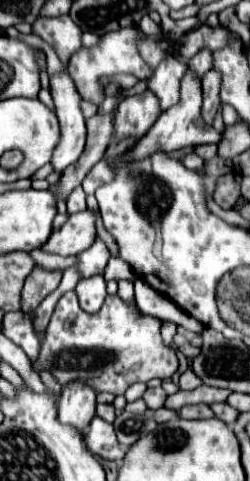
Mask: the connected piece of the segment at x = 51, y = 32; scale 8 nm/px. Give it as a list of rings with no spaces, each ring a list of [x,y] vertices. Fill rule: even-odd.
[[[68,16],[40,18],[38,22],[34,22],[34,34],[44,38],[52,46],[54,44],[64,46],[64,48],[58,48],[60,56],[72,56],[82,46],[82,42],[80,42],[82,32]]]

